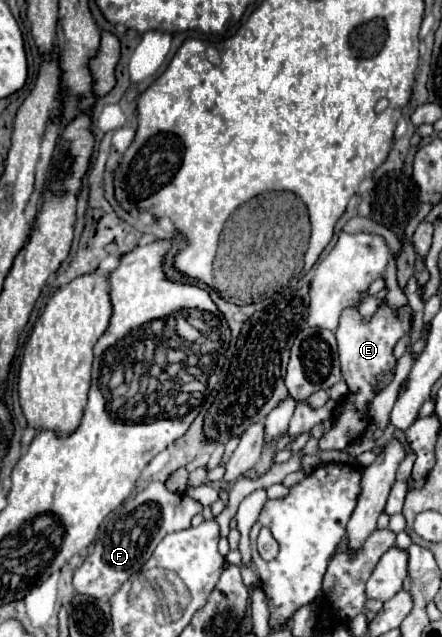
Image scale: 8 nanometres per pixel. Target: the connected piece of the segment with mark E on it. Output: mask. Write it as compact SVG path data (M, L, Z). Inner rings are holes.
M382 306L368 322L362 322L362 316L358 314L356 308L344 310L340 326L336 330L336 338L338 338L342 378L346 380L350 392L342 406L344 410L340 410L338 418L334 420L334 428L320 438L320 450L342 450L346 448L348 442L356 440L368 428L368 402L376 394L372 390L376 384L376 374L394 368L396 360L392 356L392 348L400 340L400 336L406 334L410 328L410 312L412 312L410 306L406 306L400 310L400 318L396 318L390 306Z

